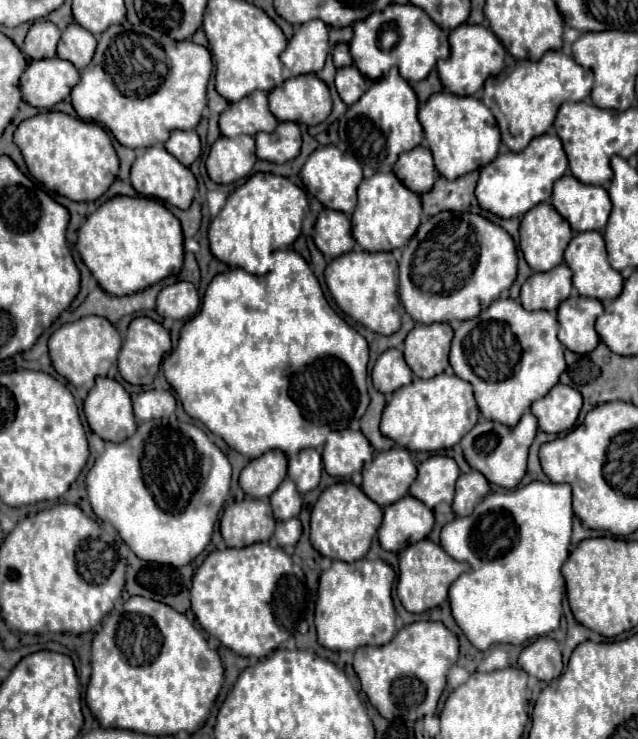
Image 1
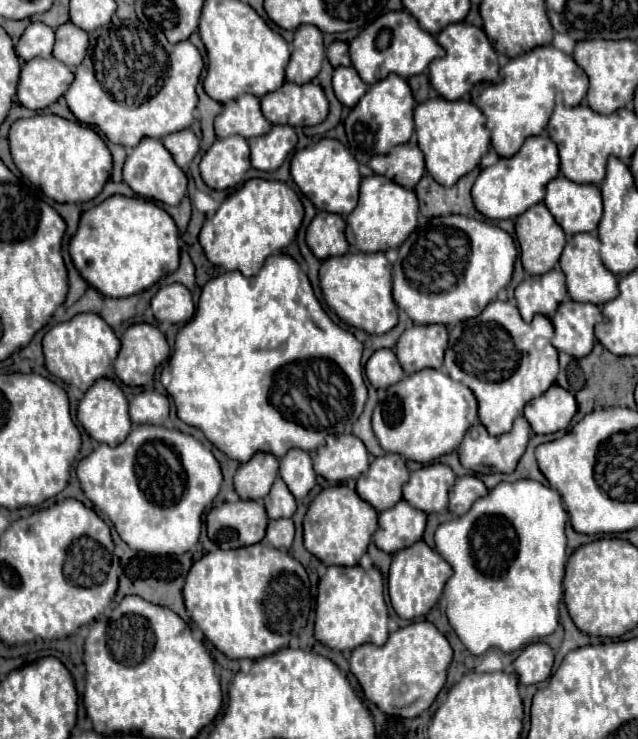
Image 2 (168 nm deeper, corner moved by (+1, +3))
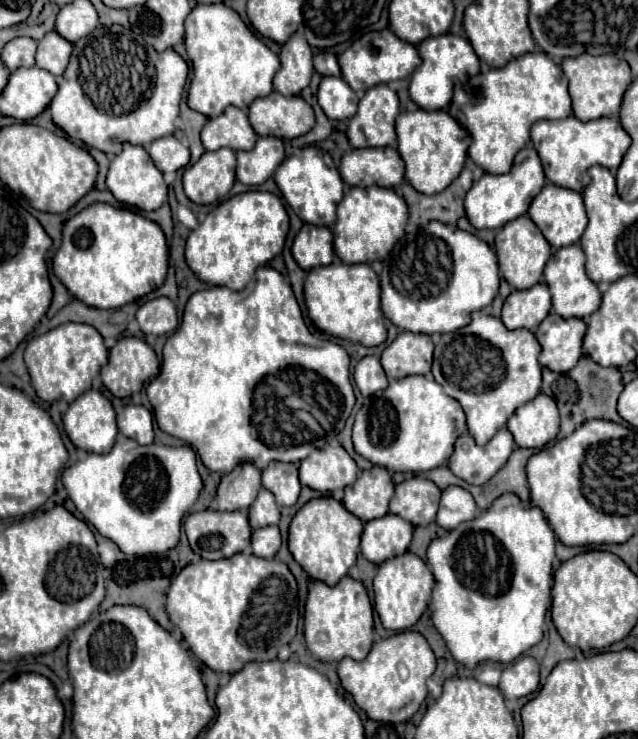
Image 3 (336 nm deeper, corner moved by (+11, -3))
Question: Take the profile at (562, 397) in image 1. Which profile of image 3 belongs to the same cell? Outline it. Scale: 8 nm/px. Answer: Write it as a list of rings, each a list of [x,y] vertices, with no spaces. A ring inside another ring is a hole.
[[[537,394],[507,420],[507,428],[521,448],[541,448],[559,432],[559,410],[551,396]]]

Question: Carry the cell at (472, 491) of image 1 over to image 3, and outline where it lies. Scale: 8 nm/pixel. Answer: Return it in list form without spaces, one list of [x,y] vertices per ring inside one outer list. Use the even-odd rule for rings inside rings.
[[[449,486],[443,490],[437,512],[437,524],[441,528],[455,528],[465,520],[473,520],[473,516],[477,516],[477,504],[467,490],[461,486]]]

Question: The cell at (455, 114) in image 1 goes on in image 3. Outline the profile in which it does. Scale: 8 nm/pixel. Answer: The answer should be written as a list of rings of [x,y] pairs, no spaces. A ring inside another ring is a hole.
[[[419,108],[415,112],[401,112],[397,116],[397,138],[397,150],[405,162],[405,178],[417,192],[425,194],[443,192],[461,174],[467,148],[471,146],[471,134],[445,110],[427,112]]]

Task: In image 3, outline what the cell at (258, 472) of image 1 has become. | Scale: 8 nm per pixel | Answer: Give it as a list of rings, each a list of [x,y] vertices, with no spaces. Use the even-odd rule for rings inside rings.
[[[243,462],[231,474],[225,474],[221,478],[221,484],[217,488],[217,508],[225,512],[245,510],[257,498],[259,488],[261,470],[251,462]]]

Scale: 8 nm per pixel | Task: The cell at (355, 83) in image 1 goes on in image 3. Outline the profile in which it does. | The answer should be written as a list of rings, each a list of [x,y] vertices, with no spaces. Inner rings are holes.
[[[325,76],[319,84],[319,106],[329,120],[349,120],[357,112],[357,94],[343,78]]]

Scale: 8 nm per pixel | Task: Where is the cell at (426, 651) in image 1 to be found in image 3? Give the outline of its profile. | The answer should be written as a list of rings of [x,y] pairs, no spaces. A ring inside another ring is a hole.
[[[405,630],[375,642],[367,658],[361,662],[343,658],[337,672],[341,678],[341,686],[353,696],[355,704],[365,710],[371,720],[407,722],[423,704],[427,696],[425,680],[435,672],[435,666],[435,654],[423,634]]]

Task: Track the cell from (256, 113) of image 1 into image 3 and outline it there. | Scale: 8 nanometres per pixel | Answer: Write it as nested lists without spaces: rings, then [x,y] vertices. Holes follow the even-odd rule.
[[[237,106],[225,108],[201,130],[201,140],[207,150],[219,150],[223,146],[231,150],[249,150],[253,148],[257,138],[259,136],[251,128],[247,112]]]

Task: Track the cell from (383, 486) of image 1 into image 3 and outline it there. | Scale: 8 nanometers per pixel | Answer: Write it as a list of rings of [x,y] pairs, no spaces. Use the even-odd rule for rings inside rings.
[[[373,466],[363,470],[353,486],[345,488],[343,504],[359,520],[369,522],[389,512],[389,500],[393,498],[393,492],[395,484],[391,472],[383,466]]]

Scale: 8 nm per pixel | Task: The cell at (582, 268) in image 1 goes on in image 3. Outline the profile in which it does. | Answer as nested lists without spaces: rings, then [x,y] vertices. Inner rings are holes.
[[[569,244],[553,252],[545,266],[545,282],[551,290],[553,310],[565,318],[591,316],[601,306],[601,292],[593,280],[585,274],[585,252],[579,244]],[[553,286],[553,288],[551,288]]]

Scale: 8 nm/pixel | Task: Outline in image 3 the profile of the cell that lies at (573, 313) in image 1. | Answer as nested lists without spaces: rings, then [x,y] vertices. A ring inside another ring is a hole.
[[[551,312],[535,330],[543,348],[539,362],[555,372],[569,372],[581,358],[581,344],[585,336],[585,322],[581,318],[561,318]]]

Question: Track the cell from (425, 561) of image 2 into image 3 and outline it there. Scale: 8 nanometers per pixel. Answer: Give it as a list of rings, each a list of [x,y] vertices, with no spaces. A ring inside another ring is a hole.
[[[405,552],[401,556],[395,556],[395,558],[379,564],[377,576],[373,580],[373,590],[375,590],[375,610],[377,610],[383,626],[387,630],[411,628],[425,612],[433,586],[435,586],[435,576],[431,574],[429,566],[413,552]]]

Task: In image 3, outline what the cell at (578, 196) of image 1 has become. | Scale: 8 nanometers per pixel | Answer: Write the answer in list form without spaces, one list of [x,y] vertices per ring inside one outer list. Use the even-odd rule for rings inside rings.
[[[547,184],[531,202],[529,206],[529,218],[539,226],[543,236],[549,240],[549,244],[557,250],[569,244],[577,244],[583,236],[587,216],[585,216],[585,206],[583,206],[583,196],[575,190],[561,188],[555,184]]]

